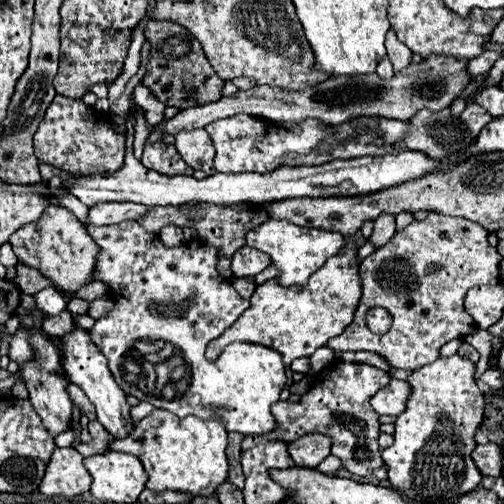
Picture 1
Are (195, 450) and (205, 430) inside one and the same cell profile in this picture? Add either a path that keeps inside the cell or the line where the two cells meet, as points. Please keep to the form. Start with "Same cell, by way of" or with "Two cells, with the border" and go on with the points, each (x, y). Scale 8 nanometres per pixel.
Same cell, by way of (201, 441)

